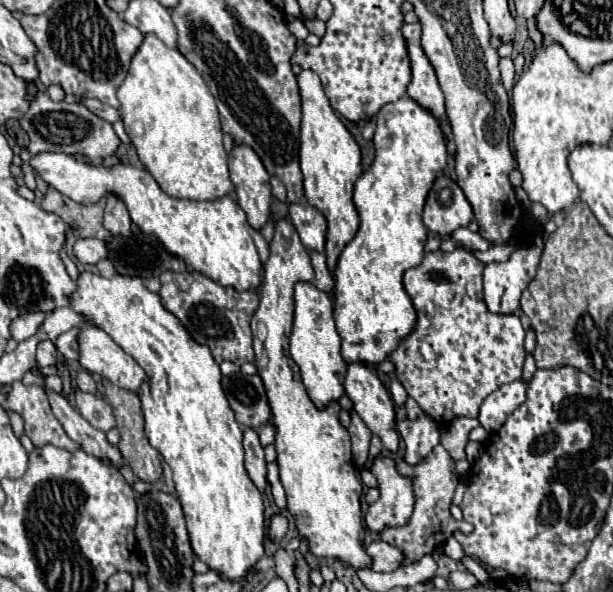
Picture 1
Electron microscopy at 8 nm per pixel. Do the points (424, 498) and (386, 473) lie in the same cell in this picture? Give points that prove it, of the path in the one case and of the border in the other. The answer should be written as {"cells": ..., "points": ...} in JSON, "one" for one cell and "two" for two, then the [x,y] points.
{"cells":"two","points":[[376,536],[387,527],[406,525],[408,518],[412,515],[415,504],[412,481],[408,480],[408,477],[400,476],[393,457]]}

